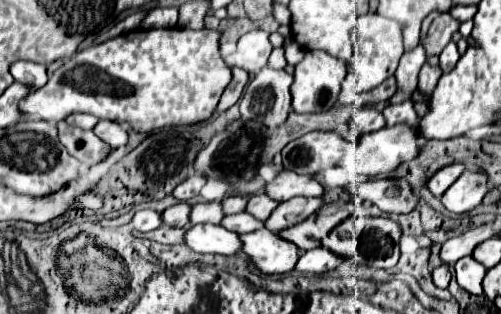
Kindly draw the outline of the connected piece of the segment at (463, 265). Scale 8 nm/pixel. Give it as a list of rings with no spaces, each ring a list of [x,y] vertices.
[[[465,256],[461,260],[457,260],[455,264],[455,278],[457,284],[467,290],[469,294],[483,294],[481,282],[485,276],[485,266],[477,264],[477,260],[473,260],[473,256]]]

